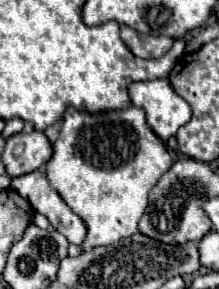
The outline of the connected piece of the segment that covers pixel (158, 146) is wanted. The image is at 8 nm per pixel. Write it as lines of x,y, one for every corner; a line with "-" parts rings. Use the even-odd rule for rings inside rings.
130,105
124,111
106,111
100,115
80,113
68,109
62,119
60,137
54,143
54,155
46,165
48,181
64,199
64,203
86,223
86,239
82,251
90,251
98,245
112,245
124,237
138,233
138,221
144,215
148,203
148,191
158,183
158,179
170,169
172,157
152,129
146,125
146,115
142,109

